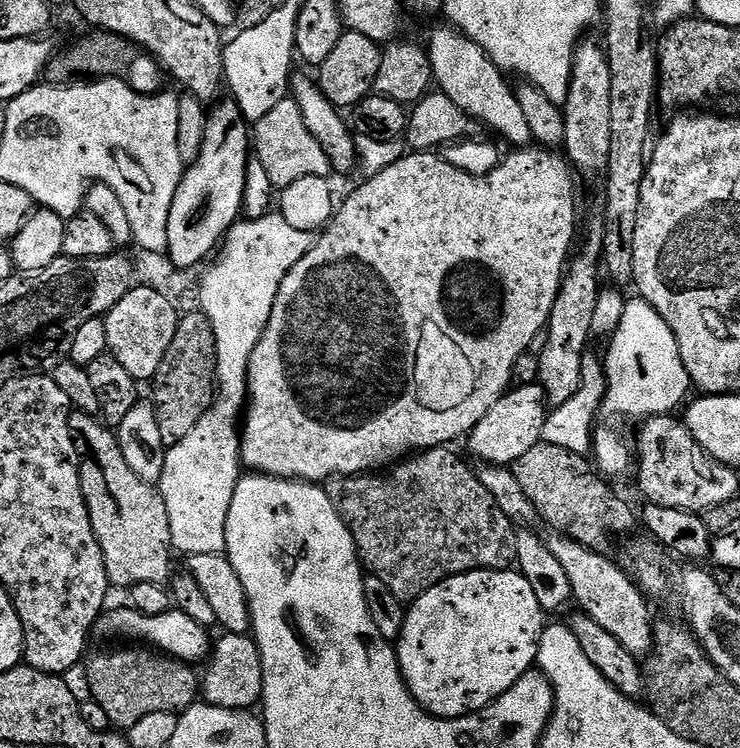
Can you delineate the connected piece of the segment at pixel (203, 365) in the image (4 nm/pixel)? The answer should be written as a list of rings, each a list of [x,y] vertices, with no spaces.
[[[185,311],[181,315],[174,342],[170,342],[170,350],[166,350],[166,358],[162,358],[162,366],[158,366],[158,374],[150,388],[162,442],[165,449],[173,448],[194,430],[194,426],[198,426],[202,414],[206,414],[211,406],[216,390],[216,339],[212,324],[203,312]]]

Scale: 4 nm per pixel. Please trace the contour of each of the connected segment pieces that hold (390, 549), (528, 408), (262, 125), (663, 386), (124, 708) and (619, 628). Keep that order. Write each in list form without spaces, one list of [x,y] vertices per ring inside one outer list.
[[[448,446],[430,448],[413,455],[411,458],[405,459],[403,462],[397,463],[395,466],[389,467],[383,474],[338,476],[323,485],[323,490],[330,498],[330,502],[334,502],[334,510],[338,510],[342,522],[350,530],[350,534],[354,538],[356,555],[359,556],[361,565],[371,575],[378,577],[392,591],[394,598],[398,598],[400,603],[405,606],[411,605],[413,600],[422,598],[422,594],[426,594],[426,590],[438,586],[447,576],[457,576],[463,572],[473,572],[474,570],[482,570],[483,568],[508,570],[516,563],[517,525],[513,524],[510,518],[506,518],[506,514],[502,514],[502,510],[498,510],[498,502],[494,502],[494,498],[490,498],[490,490],[486,490],[486,486],[482,486],[479,475],[475,471],[471,472],[464,465],[463,458],[455,456],[451,452],[452,450]]]
[[[539,383],[512,388],[494,406],[490,406],[486,418],[472,428],[466,440],[468,448],[478,459],[484,460],[480,462],[485,465],[511,466],[518,458],[522,458],[522,454],[526,454],[526,450],[541,443],[542,426],[549,411],[544,390]]]
[[[291,98],[282,100],[270,114],[254,124],[254,156],[260,160],[276,190],[290,187],[298,182],[298,178],[328,178],[334,172],[330,158],[326,158],[326,152],[322,146],[318,146],[314,134],[306,130],[298,102]]]
[[[639,298],[629,299],[626,314],[622,314],[622,322],[618,322],[607,344],[608,353],[602,356],[608,383],[602,405],[605,413],[633,416],[636,422],[643,422],[650,416],[675,413],[675,408],[685,403],[684,395],[693,387],[693,382],[686,374],[686,366],[682,366],[682,354],[678,354],[674,332],[654,306]]]
[[[144,646],[128,647],[132,648],[116,648],[113,652],[93,651],[86,660],[91,699],[106,710],[112,726],[127,730],[150,714],[182,714],[197,703],[202,692],[202,680],[191,663]]]
[[[552,534],[549,537],[546,543],[550,554],[554,554],[562,570],[566,570],[566,578],[570,578],[573,601],[577,605],[580,603],[579,611],[594,618],[594,622],[598,622],[598,626],[602,626],[608,633],[614,634],[614,638],[618,638],[630,654],[637,658],[647,657],[652,650],[654,619],[648,613],[649,601],[636,581],[615,559],[607,560],[604,552],[595,552],[592,548],[574,542],[569,536]]]

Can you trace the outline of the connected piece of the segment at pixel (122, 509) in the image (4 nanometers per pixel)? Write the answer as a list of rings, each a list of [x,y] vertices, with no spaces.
[[[74,410],[68,424],[88,448],[80,481],[95,538],[102,545],[109,585],[127,590],[136,584],[164,584],[173,571],[174,549],[169,515],[159,489],[134,474],[121,452],[119,437],[99,419]]]

